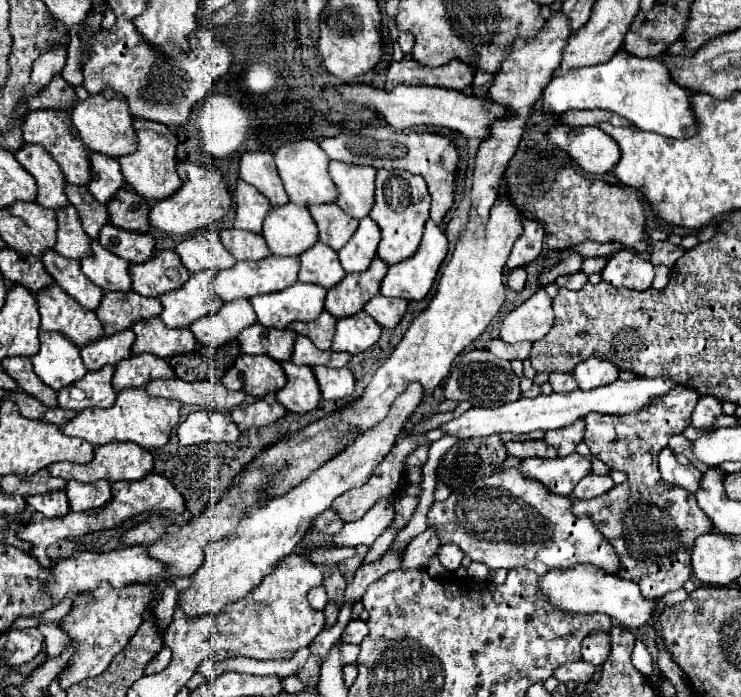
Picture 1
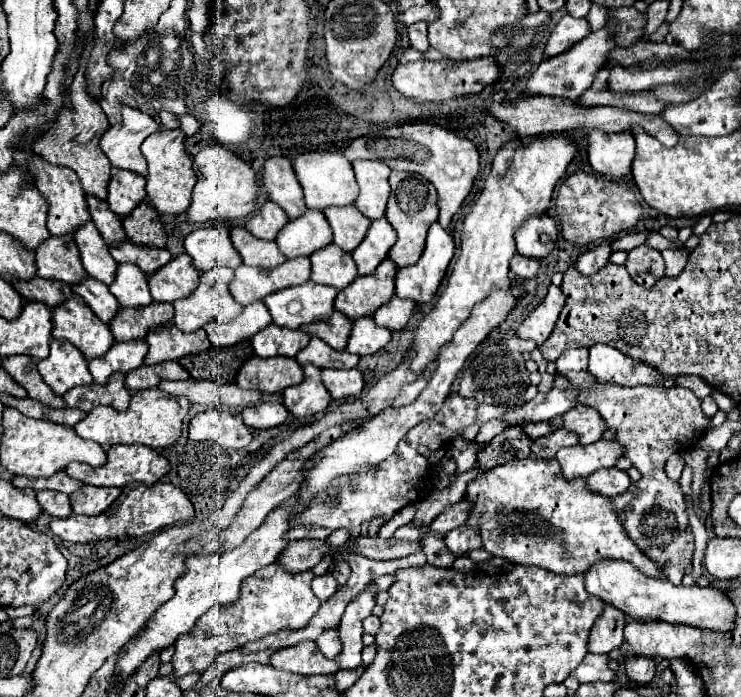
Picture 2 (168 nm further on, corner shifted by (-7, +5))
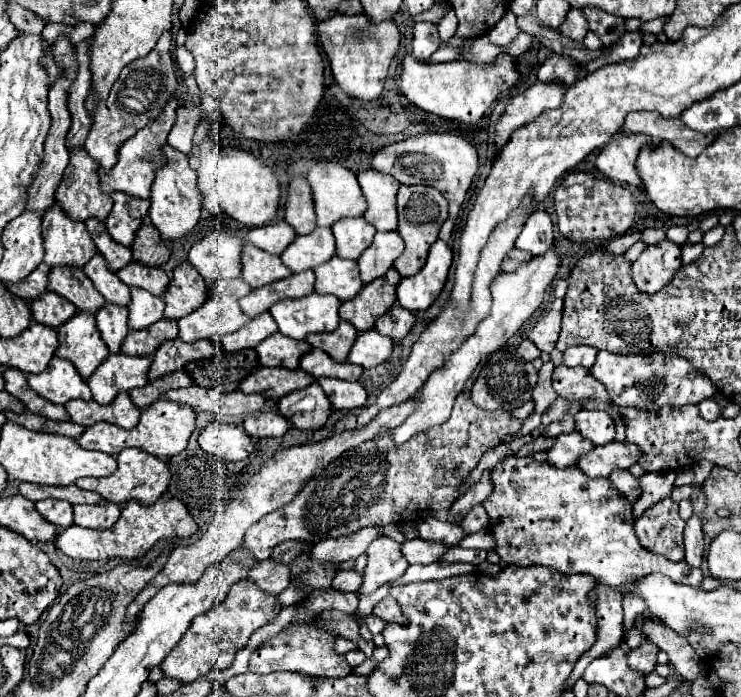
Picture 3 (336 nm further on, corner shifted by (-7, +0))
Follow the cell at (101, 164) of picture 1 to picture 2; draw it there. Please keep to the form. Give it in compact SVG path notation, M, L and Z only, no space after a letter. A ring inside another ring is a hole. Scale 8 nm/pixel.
M112 168L112 178L106 196L106 202L112 208L112 212L124 218L130 212L130 208L134 208L146 198L144 184L146 180L140 174L122 168Z

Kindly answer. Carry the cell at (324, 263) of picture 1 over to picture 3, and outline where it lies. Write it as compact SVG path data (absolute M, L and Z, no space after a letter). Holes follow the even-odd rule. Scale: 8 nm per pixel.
M336 255L330 261L318 265L314 273L316 273L316 293L330 293L336 295L340 301L354 299L364 287L358 273L358 263L340 259Z

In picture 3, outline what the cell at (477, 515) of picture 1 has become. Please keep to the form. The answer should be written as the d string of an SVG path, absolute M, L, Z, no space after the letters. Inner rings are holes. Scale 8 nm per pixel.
M508 455L492 471L492 483L494 491L484 507L488 509L488 515L492 515L496 553L508 565L544 565L568 575L586 573L610 587L624 587L650 573L664 573L674 583L692 587L700 587L702 583L702 569L694 569L686 561L674 563L668 557L656 555L638 543L632 527L632 503L624 499L608 479L592 479L578 467L558 469L548 463L534 461L534 457Z

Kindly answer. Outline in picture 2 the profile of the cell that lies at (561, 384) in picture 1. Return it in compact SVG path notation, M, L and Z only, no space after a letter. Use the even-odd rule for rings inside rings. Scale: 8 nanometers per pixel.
M586 348L568 350L556 360L556 366L558 366L560 374L570 372L570 370L586 370L588 368L588 350Z

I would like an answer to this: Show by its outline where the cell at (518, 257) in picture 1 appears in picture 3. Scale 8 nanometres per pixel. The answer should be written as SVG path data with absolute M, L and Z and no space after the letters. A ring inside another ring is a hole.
M538 209L528 217L528 221L526 221L526 225L516 241L516 247L522 251L528 251L532 255L542 255L552 245L554 245L552 219L546 211Z

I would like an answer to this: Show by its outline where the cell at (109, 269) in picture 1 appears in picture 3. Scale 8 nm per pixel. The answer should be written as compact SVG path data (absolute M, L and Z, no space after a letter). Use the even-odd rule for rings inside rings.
M130 289L130 293L132 293L132 305L128 307L130 329L138 329L138 331L148 329L150 325L162 319L164 301L160 297L154 297L152 293L144 293L142 289Z

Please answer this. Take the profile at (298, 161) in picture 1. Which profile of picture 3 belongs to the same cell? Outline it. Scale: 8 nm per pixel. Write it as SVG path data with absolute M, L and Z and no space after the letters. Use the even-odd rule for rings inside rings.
M318 163L310 169L306 179L308 179L312 193L314 193L316 217L318 217L320 227L332 227L336 221L340 221L344 217L362 217L366 213L368 205L364 201L362 189L358 185L356 173L342 167L340 163Z

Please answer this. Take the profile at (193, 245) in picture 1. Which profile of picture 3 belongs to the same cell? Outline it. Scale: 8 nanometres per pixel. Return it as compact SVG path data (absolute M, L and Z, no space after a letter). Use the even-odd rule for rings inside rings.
M214 231L206 235L200 243L196 243L188 253L188 263L196 267L196 271L202 275L202 279L212 287L220 279L234 279L242 273L242 247L244 243L238 237Z

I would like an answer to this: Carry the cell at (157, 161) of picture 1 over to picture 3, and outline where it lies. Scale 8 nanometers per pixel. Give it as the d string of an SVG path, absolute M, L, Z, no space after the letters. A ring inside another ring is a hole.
M164 145L162 149L166 153L166 165L156 171L156 179L152 185L150 195L150 221L160 231L160 237L166 241L180 239L188 231L192 231L200 219L202 211L202 193L196 183L196 173L188 165L188 157L170 145Z

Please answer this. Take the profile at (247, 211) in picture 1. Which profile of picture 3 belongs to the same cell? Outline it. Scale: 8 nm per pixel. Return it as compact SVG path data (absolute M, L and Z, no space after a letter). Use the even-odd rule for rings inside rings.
M286 221L268 223L262 227L254 227L248 231L246 241L254 247L270 253L270 255L282 255L284 249L296 239L296 231Z

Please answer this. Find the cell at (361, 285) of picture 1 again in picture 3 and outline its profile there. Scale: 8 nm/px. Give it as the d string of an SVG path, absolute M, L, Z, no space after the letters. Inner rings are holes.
M390 269L384 277L364 285L360 295L340 305L340 317L350 321L358 331L370 331L380 315L396 303L396 283L400 273Z

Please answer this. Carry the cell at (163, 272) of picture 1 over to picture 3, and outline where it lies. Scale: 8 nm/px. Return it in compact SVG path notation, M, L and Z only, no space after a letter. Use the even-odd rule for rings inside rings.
M182 263L174 269L172 281L162 299L166 303L164 317L178 321L208 299L208 285L190 263Z

